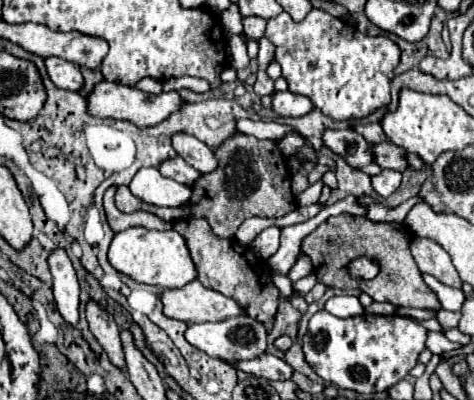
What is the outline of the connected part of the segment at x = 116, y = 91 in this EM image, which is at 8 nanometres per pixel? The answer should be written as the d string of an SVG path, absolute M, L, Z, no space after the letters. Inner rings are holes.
M99 82L89 96L89 114L97 118L115 118L115 120L129 120L139 128L157 126L163 118L169 118L179 106L183 104L177 92L161 92L161 94L147 94L131 86L119 86L115 82Z

